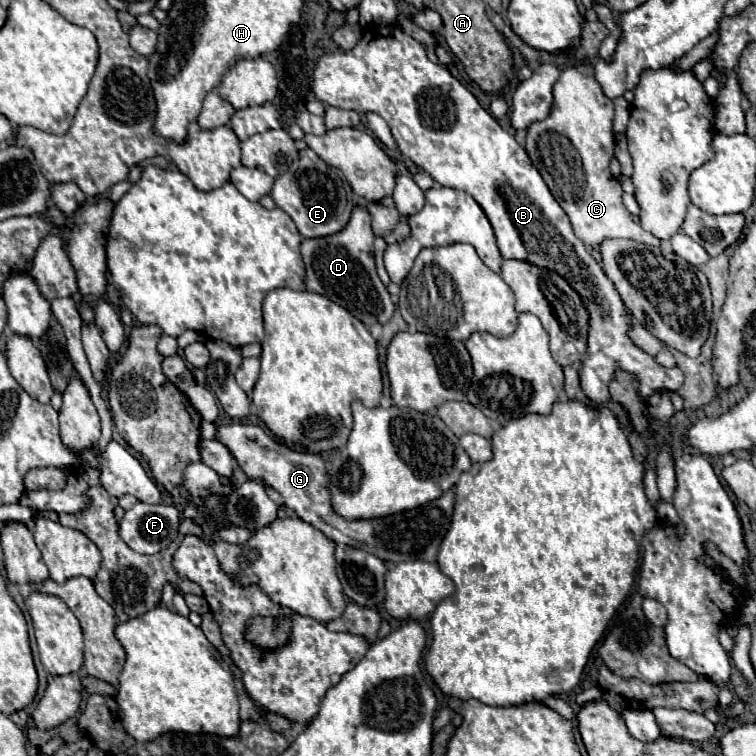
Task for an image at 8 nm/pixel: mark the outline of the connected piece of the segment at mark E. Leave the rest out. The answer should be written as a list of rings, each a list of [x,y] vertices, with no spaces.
[[[310,149],[302,151],[298,169],[294,173],[288,171],[274,181],[270,197],[280,209],[284,209],[294,219],[298,231],[306,239],[328,237],[328,235],[342,231],[354,209],[354,193],[348,181],[344,179],[342,171],[324,163]]]

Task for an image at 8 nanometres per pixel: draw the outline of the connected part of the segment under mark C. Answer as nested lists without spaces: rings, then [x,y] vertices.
[[[578,63],[578,65],[572,65],[572,69],[566,67],[554,85],[554,105],[552,105],[550,115],[544,121],[536,121],[528,127],[526,153],[532,159],[534,167],[540,171],[554,199],[560,203],[560,207],[570,217],[574,233],[584,241],[584,245],[598,249],[600,241],[612,239],[612,237],[626,237],[626,239],[634,239],[634,241],[648,243],[648,245],[660,245],[660,241],[654,235],[646,233],[638,223],[632,221],[632,215],[622,203],[620,181],[610,173],[610,159],[614,155],[612,121],[614,121],[614,105],[602,93],[600,85],[594,81],[592,65]]]

